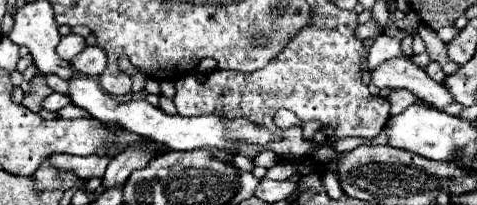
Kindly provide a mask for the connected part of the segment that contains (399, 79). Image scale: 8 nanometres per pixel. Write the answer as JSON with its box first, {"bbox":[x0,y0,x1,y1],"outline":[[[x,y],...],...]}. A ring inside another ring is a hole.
{"bbox":[371,55,453,107],"outline":[[[401,55],[377,65],[371,71],[371,83],[377,85],[379,89],[385,89],[385,87],[407,89],[435,107],[447,107],[453,103],[451,95],[447,93],[447,89],[441,83],[433,81],[411,59],[401,57]]]}

